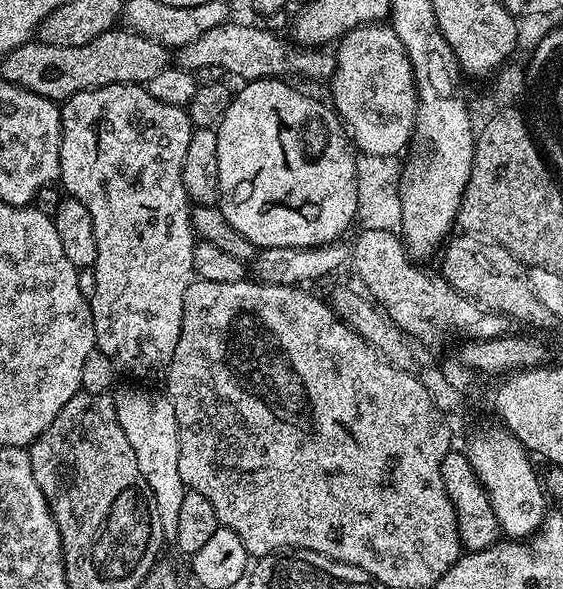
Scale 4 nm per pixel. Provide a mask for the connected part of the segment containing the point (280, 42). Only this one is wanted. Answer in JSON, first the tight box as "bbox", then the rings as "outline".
{"bbox":[175,21,337,81],"outline":[[[226,21],[207,29],[203,37],[195,37],[186,47],[180,48],[175,55],[176,66],[185,71],[196,73],[207,65],[219,65],[222,72],[238,75],[241,81],[272,79],[274,77],[293,77],[302,75],[305,79],[332,80],[337,64],[332,54],[325,49],[302,47],[280,34],[266,31],[264,26],[252,27],[249,23]]]}

